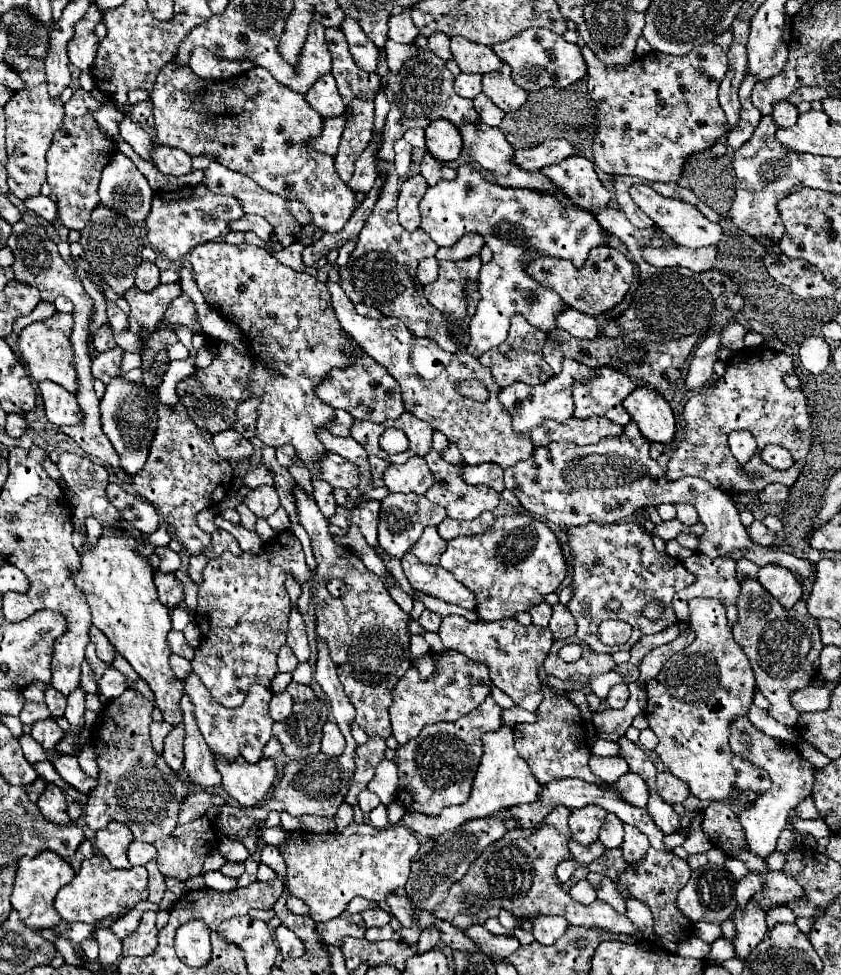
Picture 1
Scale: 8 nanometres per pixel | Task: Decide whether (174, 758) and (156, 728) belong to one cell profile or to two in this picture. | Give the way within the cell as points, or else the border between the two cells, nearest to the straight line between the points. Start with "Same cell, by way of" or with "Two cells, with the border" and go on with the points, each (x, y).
Two cells, with the border (162, 754), (164, 749), (165, 737), (173, 730), (174, 726)

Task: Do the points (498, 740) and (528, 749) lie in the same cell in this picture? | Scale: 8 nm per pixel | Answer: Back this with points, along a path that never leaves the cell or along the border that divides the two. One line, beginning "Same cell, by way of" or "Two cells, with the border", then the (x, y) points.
Two cells, with the border (512, 728), (516, 752), (527, 761), (536, 780), (544, 784)

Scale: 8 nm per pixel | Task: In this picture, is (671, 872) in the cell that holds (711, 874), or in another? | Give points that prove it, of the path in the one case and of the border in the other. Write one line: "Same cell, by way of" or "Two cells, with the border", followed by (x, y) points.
Two cells, with the border (692, 870), (691, 878), (677, 895), (676, 904), (695, 924)

